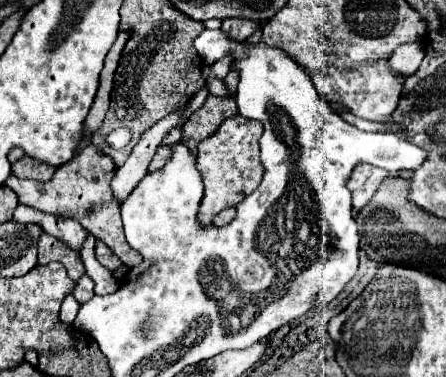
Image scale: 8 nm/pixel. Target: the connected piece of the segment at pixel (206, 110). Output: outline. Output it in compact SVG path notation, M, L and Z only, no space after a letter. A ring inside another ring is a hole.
M207 96L205 104L185 122L183 142L195 150L203 138L211 136L219 128L219 124L225 118L231 118L233 114L237 114L237 104L231 96Z

